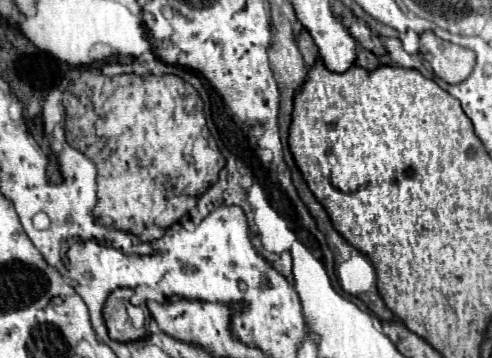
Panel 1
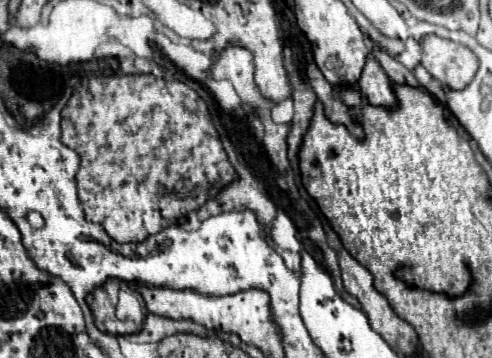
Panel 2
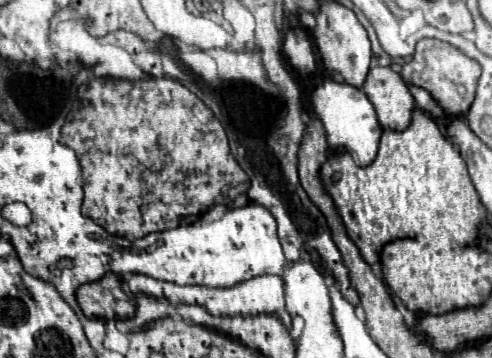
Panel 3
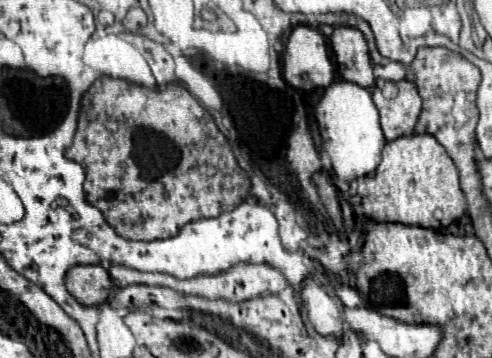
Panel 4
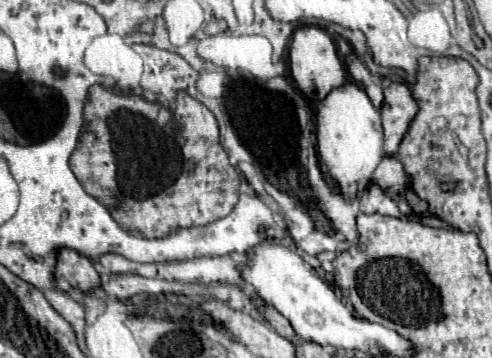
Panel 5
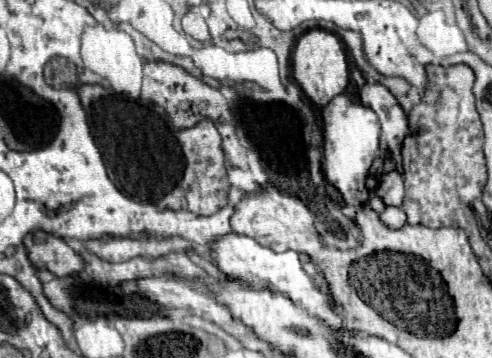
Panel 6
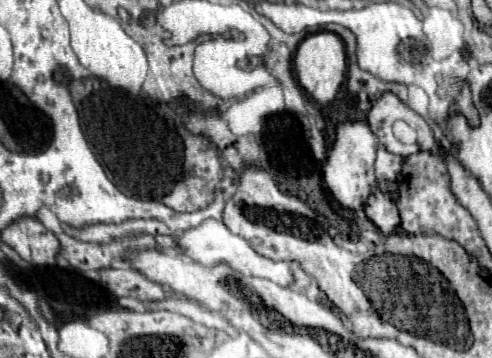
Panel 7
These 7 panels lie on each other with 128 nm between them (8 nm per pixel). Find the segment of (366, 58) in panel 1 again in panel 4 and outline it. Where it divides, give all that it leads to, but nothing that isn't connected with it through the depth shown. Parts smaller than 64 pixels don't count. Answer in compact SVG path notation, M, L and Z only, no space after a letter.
M376 80L372 98L374 98L374 104L378 106L380 124L382 124L386 140L392 142L396 138L410 136L422 110L418 88L412 82L402 80L396 84L398 94L394 98L386 98L382 94L382 86L384 86L384 80Z

